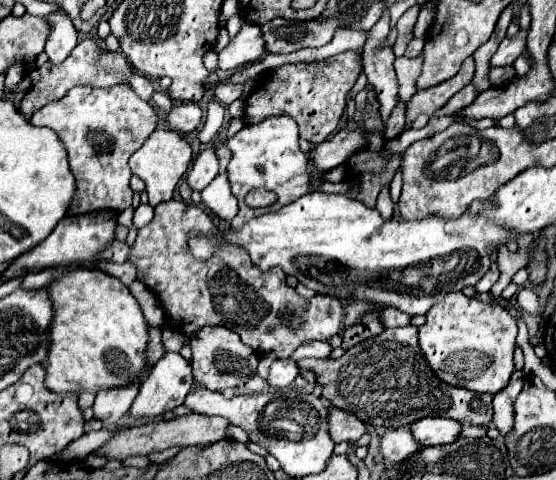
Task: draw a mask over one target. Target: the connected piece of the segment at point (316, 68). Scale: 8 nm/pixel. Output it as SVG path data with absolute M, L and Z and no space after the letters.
M348 50L326 60L282 64L258 76L254 92L246 98L244 118L248 124L258 124L268 116L290 116L298 122L300 138L308 142L324 142L338 126L346 108L346 96L362 72L362 56Z

